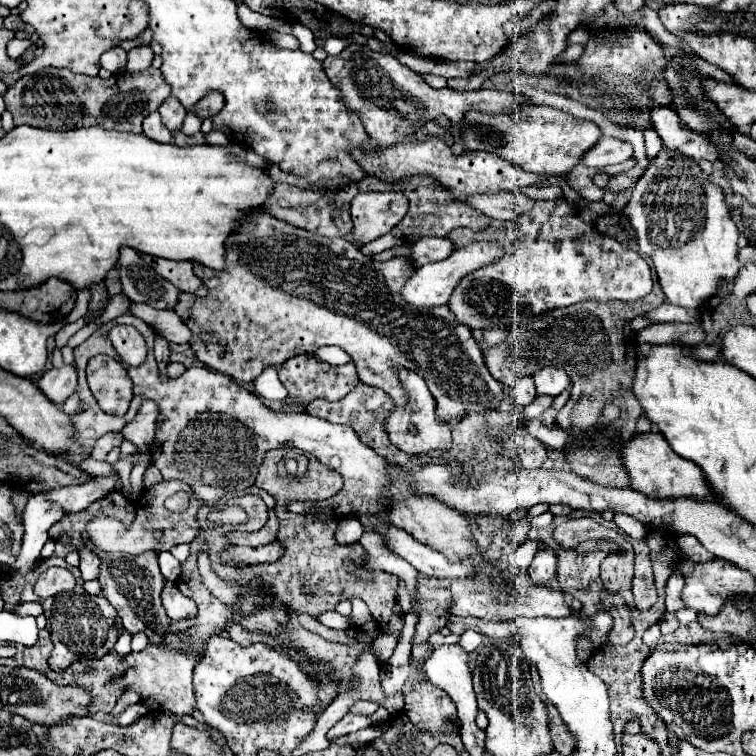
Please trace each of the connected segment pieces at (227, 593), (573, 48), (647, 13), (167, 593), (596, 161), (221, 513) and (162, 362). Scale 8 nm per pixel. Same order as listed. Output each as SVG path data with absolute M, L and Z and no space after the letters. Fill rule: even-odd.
M203 550L199 554L199 574L201 574L201 580L207 586L207 590L213 596L217 596L221 602L225 602L229 606L237 602L237 584L223 582L221 578L217 578L217 574L211 570L211 564L209 564L209 558L207 558L207 550Z
M571 44L567 46L567 50L557 58L557 62L571 62L571 60L577 60L581 54L583 54L583 44Z
M647 5L643 6L640 11L643 14L643 26L653 38L662 44L675 48L676 50L681 48L679 38L664 28L657 11L648 8Z
M167 582L165 584L161 596L163 596L163 606L167 610L167 616L171 620L179 620L179 618L185 618L185 616L193 616L195 614L193 602L187 596L183 596L173 582Z
M601 136L597 144L581 156L581 164L591 168L603 168L609 164L621 164L633 156L633 148L629 142Z
M229 506L225 510L211 510L207 518L217 524L241 524L247 520L247 514L239 506Z
M157 334L157 340L155 340L155 358L157 358L157 362L159 362L159 372L161 372L161 376L165 376L165 374L167 374L167 372L165 372L165 366L167 366L167 362L169 362L169 342L163 340L159 334Z

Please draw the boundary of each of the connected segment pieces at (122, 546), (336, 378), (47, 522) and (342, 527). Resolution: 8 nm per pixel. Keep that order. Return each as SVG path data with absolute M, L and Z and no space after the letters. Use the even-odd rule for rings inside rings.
M171 480L171 482L161 482L149 490L143 490L139 502L137 502L137 516L129 528L123 526L113 516L95 516L85 530L85 540L89 540L97 550L103 552L127 552L127 554L141 554L145 550L171 550L177 544L189 544L199 536L199 524L197 524L197 510L199 502L191 496L191 504L187 510L181 514L173 514L165 508L165 500L177 494L179 490L185 490L189 494L189 486L183 484L181 480ZM157 530L161 532L161 538L157 538Z
M301 354L293 356L287 362L279 366L279 380L287 388L289 398L285 402L289 404L309 404L315 398L325 398L325 400L341 400L351 392L351 388L357 384L357 370L355 364L345 364L345 366L331 366L325 364L313 356Z
M41 494L29 496L29 502L23 510L25 536L23 536L21 554L17 556L15 564L11 566L11 574L9 574L9 580L13 582L15 590L25 588L27 574L33 572L37 560L41 558L39 552L43 544L47 542L47 530L61 518L63 518L61 508L57 508L55 504L49 504Z
M341 518L335 530L335 540L339 544L355 544L363 532L363 526L355 518Z

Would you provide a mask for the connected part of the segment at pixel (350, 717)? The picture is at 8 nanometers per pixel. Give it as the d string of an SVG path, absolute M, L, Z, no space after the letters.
M347 712L329 732L329 740L337 738L337 736L343 736L343 734L351 734L351 732L357 732L361 728L367 728L371 724L369 716L363 716L363 714L353 714L353 712Z

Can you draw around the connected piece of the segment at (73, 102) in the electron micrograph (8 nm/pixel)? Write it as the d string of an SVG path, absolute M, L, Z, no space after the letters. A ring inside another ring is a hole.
M45 68L37 74L19 78L5 92L7 110L13 114L15 124L29 124L49 130L67 130L79 126L103 126L109 130L141 132L141 122L157 110L157 104L169 96L169 84L165 84L157 68L143 72L125 72L103 80L99 76L73 74L65 68Z

